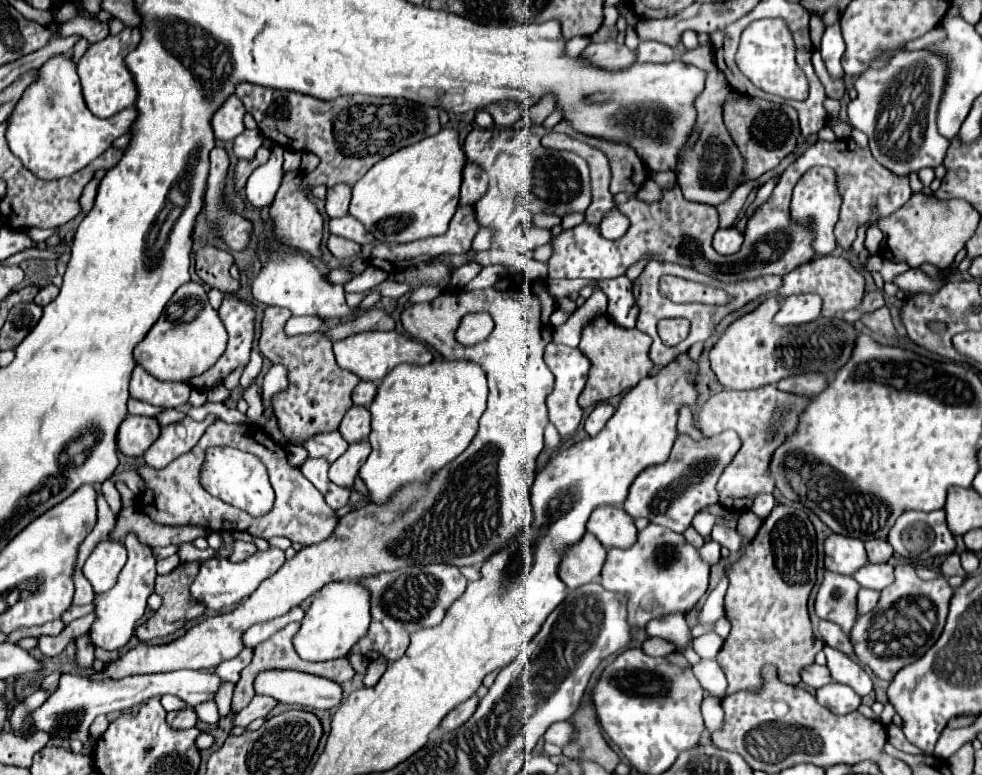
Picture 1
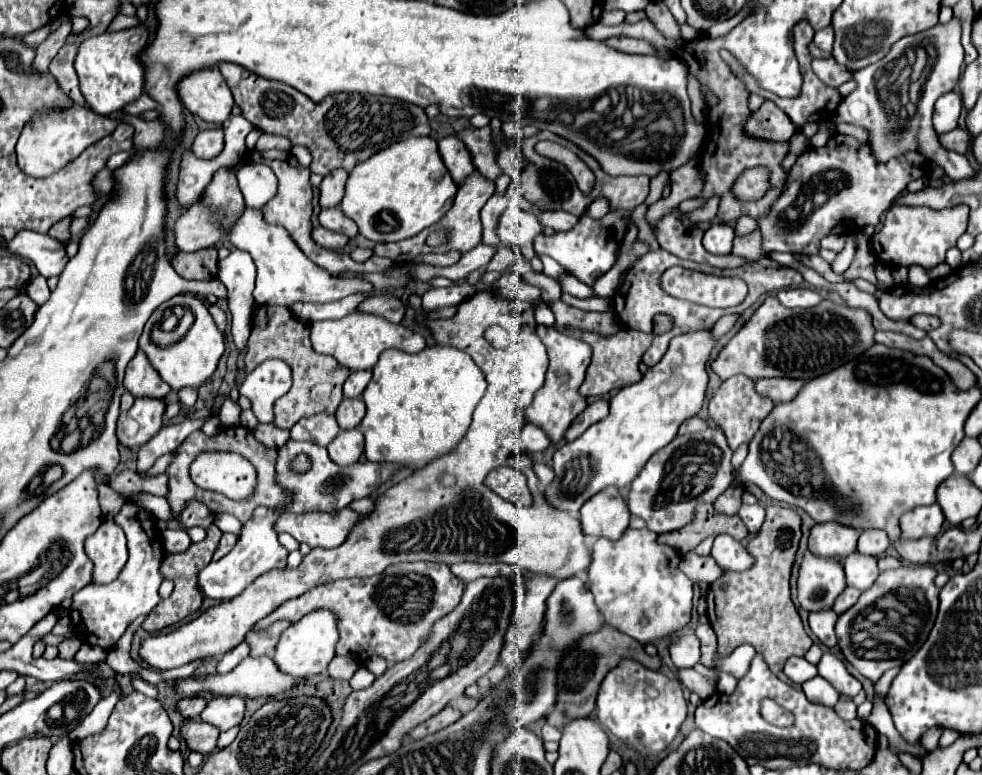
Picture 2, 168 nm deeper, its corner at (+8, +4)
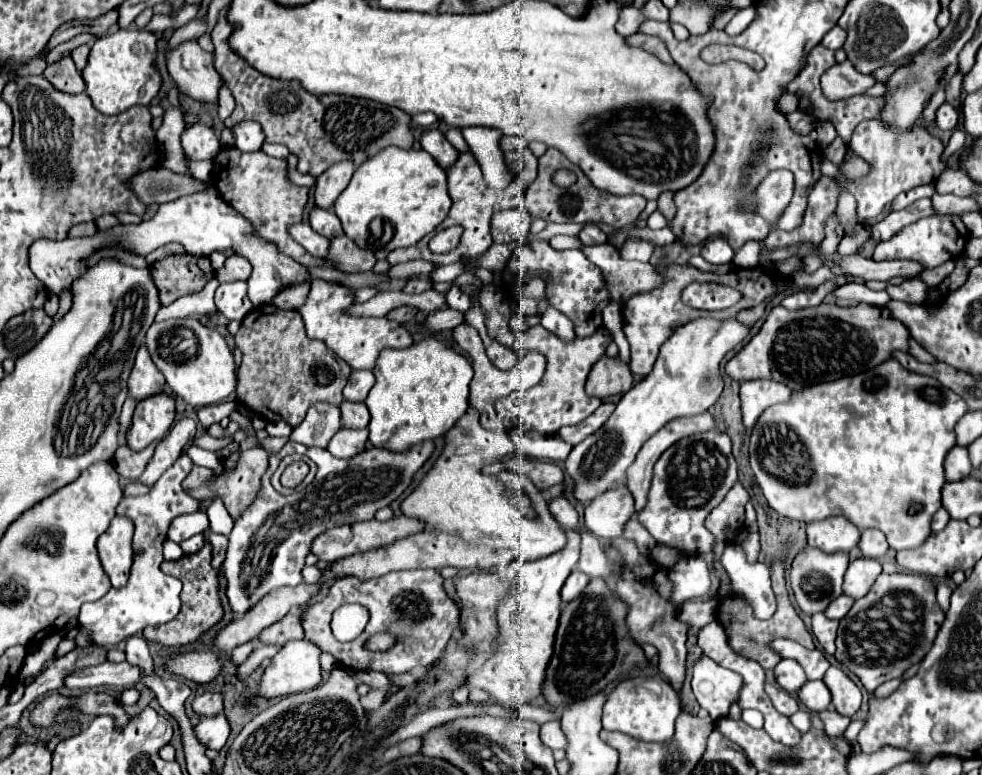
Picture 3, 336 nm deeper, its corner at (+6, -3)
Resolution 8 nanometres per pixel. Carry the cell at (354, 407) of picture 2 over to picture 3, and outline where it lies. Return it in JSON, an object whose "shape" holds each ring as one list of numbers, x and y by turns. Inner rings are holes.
{"shape":[[343,402,341,404,341,422,343,428,367,428,369,410,363,402]]}

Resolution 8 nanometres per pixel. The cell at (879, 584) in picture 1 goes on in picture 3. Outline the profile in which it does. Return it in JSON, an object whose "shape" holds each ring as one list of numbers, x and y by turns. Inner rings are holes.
{"shape":[[871,558,853,560,845,572,843,592,855,600,863,598,871,590,871,584,875,584,879,574,881,574,881,564,877,560]]}

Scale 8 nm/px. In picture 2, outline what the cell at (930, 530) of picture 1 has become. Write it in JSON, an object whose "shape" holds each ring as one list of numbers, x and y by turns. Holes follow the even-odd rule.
{"shape":[[937,503,927,507,915,507,913,511,907,511,901,517,901,529,903,529,901,539,919,539,927,535,939,535,943,531,943,525,945,525,945,517]]}

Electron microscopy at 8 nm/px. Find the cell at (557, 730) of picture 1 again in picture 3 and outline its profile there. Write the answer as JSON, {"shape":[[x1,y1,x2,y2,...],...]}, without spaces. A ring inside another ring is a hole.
{"shape":[[557,720,545,722,545,724,541,726,541,740,543,740,545,746,549,746,549,748,553,748,553,750,555,750,555,748,563,748,563,750,565,750,565,746,567,746,565,734,561,732,561,726,559,726]]}

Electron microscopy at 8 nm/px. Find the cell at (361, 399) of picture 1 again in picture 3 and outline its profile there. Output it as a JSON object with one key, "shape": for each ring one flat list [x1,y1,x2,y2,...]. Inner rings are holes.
{"shape":[[353,370,349,382,343,390,343,396,349,402,363,402,373,384,375,384,375,376,371,370]]}

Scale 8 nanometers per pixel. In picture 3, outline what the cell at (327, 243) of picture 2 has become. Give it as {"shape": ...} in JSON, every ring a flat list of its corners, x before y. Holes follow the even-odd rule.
{"shape":[[307,222,295,224,289,228,289,234,315,258,325,258,327,256,327,248,331,246,331,242,325,236,319,236]]}

